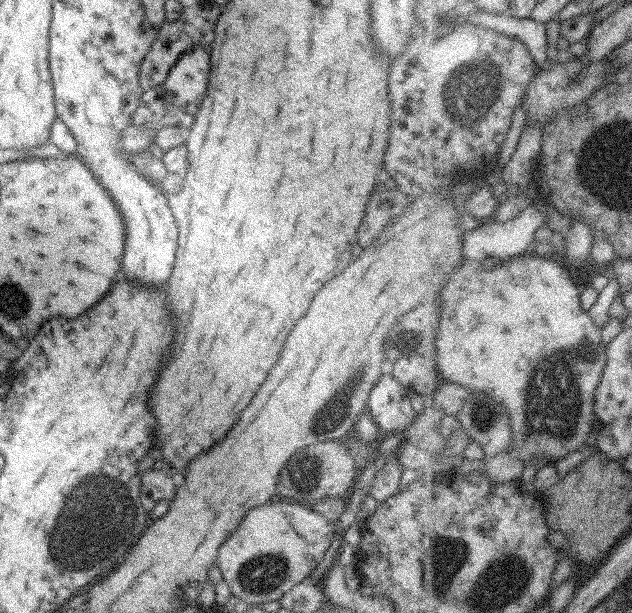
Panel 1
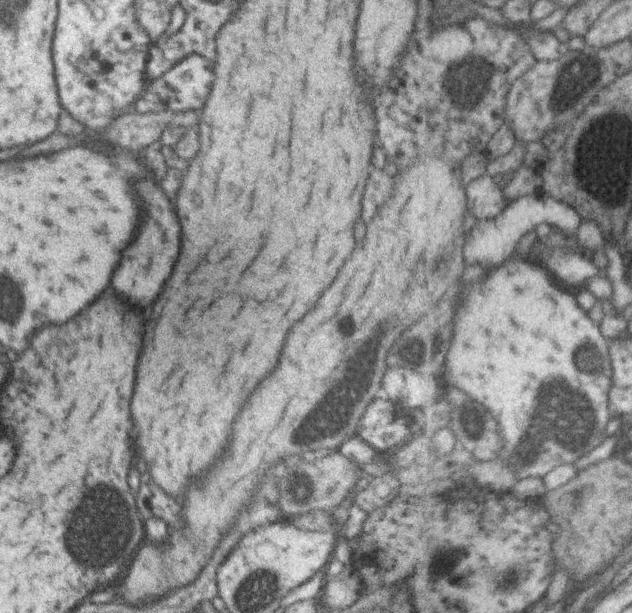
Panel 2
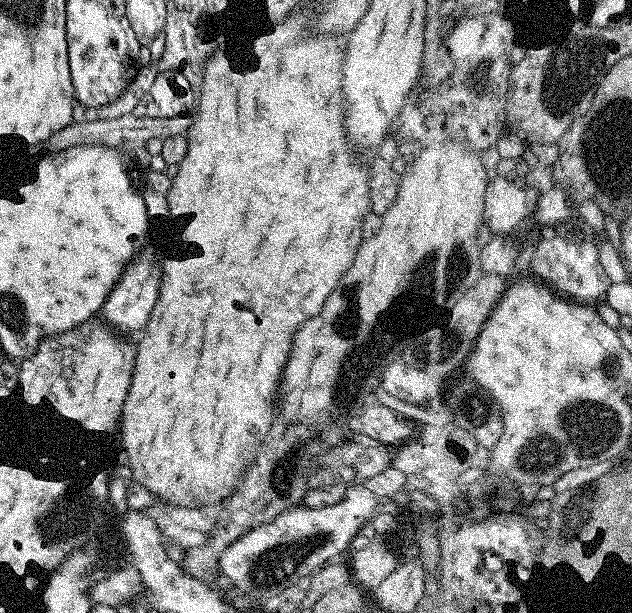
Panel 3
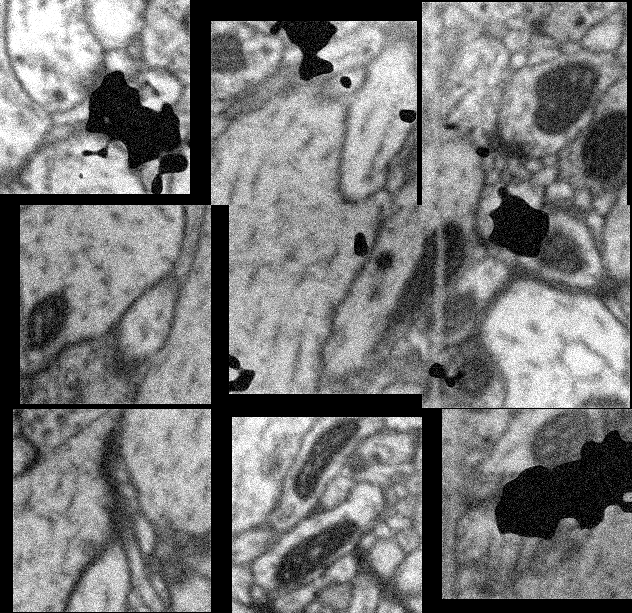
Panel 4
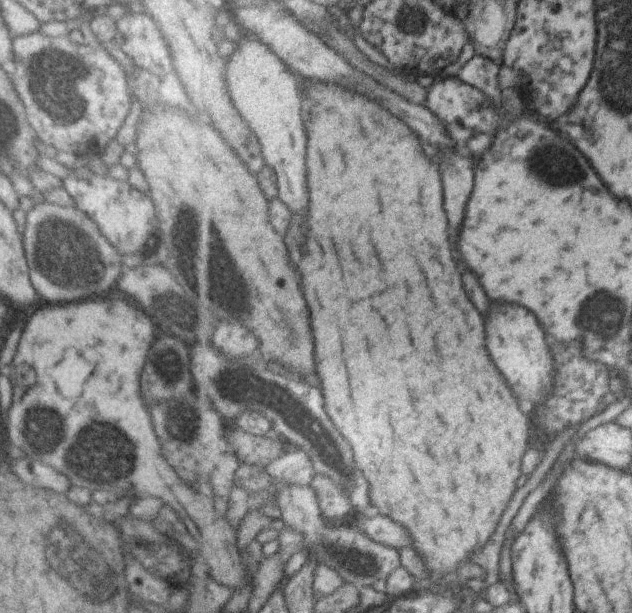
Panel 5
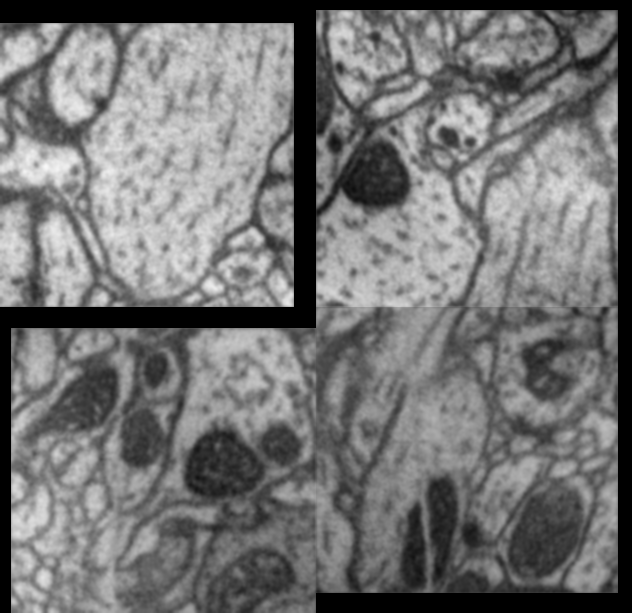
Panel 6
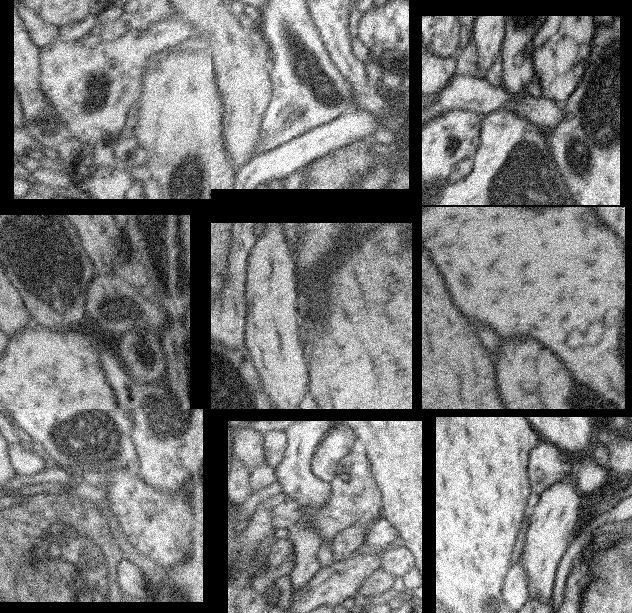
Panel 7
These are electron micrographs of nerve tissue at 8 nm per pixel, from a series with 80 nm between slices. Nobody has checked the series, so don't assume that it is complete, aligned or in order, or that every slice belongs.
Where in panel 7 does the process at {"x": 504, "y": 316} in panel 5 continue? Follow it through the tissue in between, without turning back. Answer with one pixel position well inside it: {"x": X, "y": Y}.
{"x": 536, "y": 389}

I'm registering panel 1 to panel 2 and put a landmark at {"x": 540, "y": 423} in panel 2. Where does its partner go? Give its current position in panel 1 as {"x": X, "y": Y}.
{"x": 536, "y": 418}

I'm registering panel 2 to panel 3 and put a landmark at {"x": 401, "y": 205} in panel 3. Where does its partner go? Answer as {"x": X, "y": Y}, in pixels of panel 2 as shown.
{"x": 386, "y": 200}

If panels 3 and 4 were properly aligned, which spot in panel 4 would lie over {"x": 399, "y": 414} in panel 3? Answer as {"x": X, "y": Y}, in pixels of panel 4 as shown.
{"x": 421, "y": 379}

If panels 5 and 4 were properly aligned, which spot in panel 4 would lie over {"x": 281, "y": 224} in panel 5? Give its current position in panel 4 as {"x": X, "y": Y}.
{"x": 388, "y": 207}

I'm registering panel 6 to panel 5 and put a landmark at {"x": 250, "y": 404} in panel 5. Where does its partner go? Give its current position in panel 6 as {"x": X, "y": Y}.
{"x": 74, "y": 426}

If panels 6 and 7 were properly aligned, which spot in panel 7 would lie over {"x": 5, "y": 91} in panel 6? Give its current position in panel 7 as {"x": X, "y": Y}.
{"x": 596, "y": 397}

